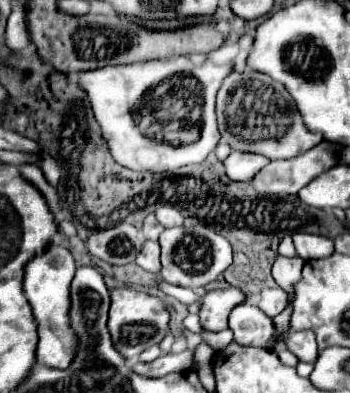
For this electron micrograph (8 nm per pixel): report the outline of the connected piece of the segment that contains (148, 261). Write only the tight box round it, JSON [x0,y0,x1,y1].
[137,240,159,274]

